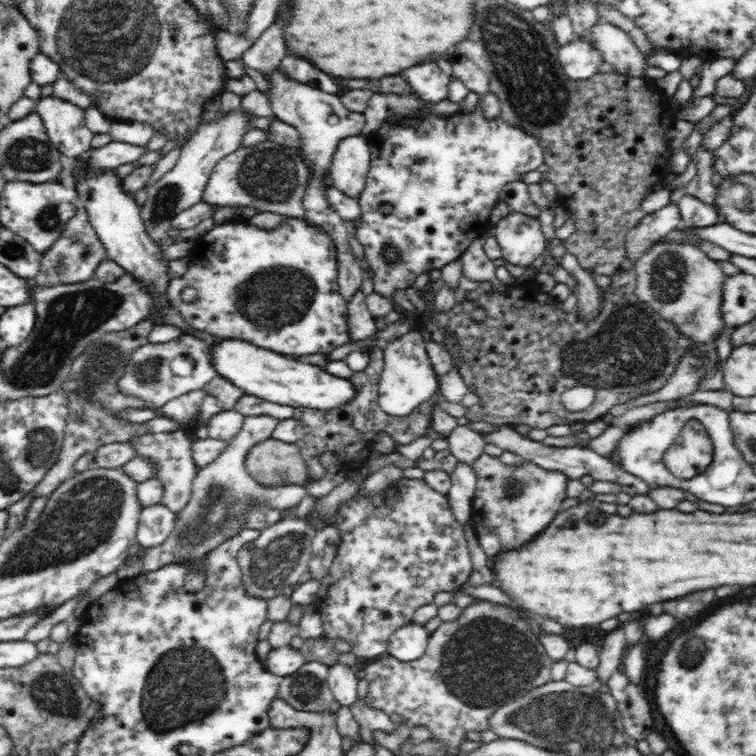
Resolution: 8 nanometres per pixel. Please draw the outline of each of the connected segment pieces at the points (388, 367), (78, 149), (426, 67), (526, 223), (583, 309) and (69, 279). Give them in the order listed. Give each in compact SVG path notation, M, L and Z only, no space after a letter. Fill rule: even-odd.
M413 327L395 342L386 344L383 350L384 366L378 380L378 404L390 416L408 416L430 403L439 392L439 376L433 369L424 336L418 329Z
M52 95L36 102L49 144L59 150L64 161L84 156L92 149L91 141L95 135L86 127L85 110Z
M434 62L408 68L402 72L402 76L410 84L417 98L426 103L438 103L448 98L451 78Z
M511 212L495 224L494 232L503 259L514 266L527 268L544 252L546 239L535 216Z
M567 251L560 264L577 280L577 303L575 313L581 320L594 320L602 310L602 293L590 271L580 266L577 258Z
M79 206L77 214L68 220L66 228L58 240L44 253L41 253L40 272L36 273L38 286L56 286L56 284L76 284L94 277L100 262L107 258L106 249L100 242L94 227L89 222L87 212Z

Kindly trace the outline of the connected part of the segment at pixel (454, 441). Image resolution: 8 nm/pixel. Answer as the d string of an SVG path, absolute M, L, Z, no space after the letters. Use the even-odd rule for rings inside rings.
M465 423L456 426L447 440L449 450L457 462L471 465L484 452L485 440L482 433L473 431Z

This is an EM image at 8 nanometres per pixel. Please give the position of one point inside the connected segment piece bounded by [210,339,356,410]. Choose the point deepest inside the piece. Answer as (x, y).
(275, 377)

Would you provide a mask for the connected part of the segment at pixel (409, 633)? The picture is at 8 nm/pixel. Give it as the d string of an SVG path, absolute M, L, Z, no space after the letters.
M412 622L392 632L386 654L402 662L418 660L426 652L428 636L429 633L425 630L425 626Z

